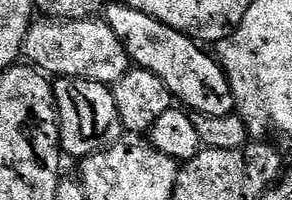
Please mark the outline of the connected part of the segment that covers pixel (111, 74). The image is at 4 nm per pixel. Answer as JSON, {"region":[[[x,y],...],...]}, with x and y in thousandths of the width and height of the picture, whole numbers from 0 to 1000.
{"region":[[[349,95],[120,100],[82,265],[92,290],[103,280],[96,305],[106,330],[185,395],[312,405],[387,435],[452,345],[425,215],[397,185],[397,155],[384,155],[384,135],[370,135]]]}

